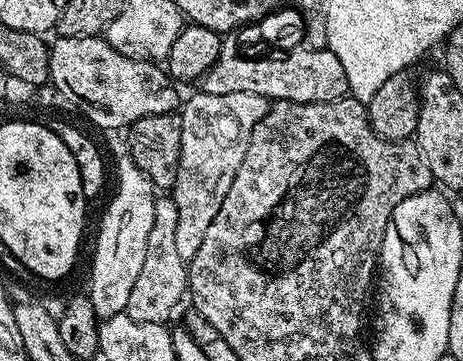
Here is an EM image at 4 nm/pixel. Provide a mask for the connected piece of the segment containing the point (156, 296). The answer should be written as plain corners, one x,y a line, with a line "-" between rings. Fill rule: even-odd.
161,194
155,199
155,222
151,222
151,234
147,237
147,258
143,258
143,270
135,278
131,298
127,298
124,315
140,324
170,323
173,311
184,301
189,286
187,261
179,258
175,247
175,226
179,222
179,210
172,195

